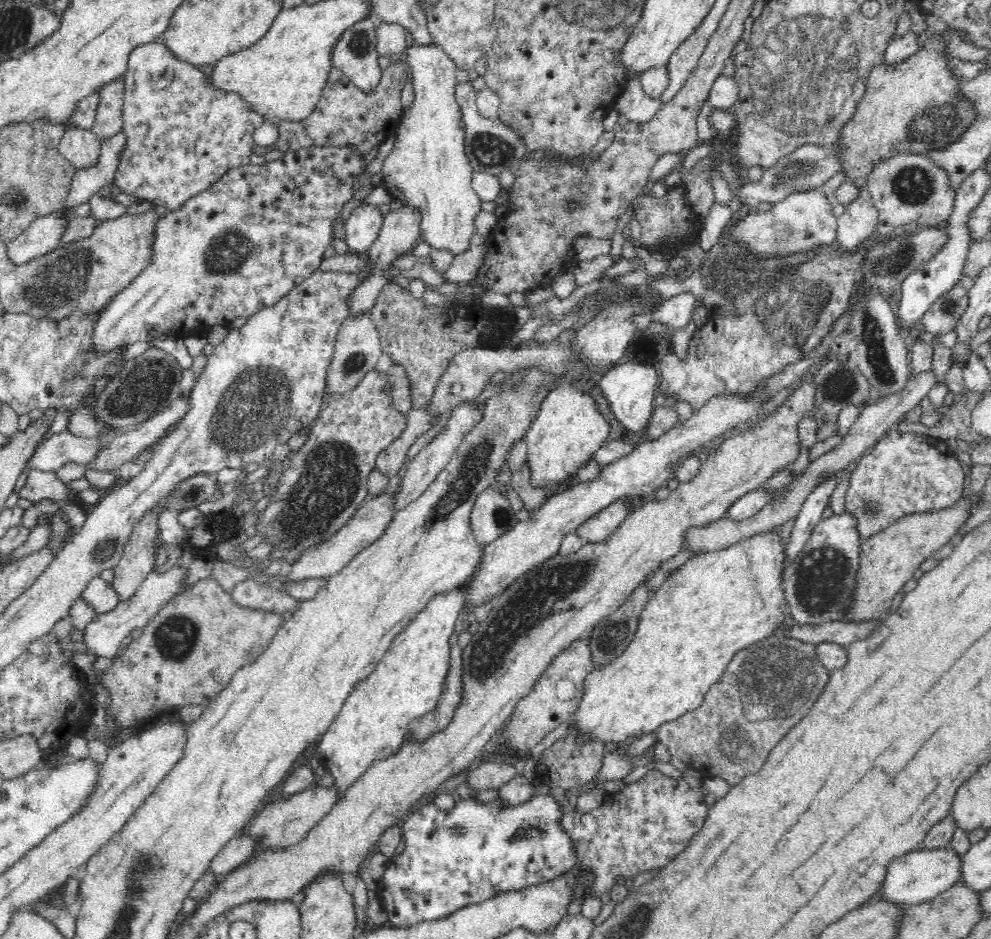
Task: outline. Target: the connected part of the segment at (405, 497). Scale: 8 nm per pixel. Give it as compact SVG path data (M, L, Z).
M472 401L462 402L460 406L452 409L448 422L446 422L440 433L436 434L430 444L420 450L414 458L411 458L410 464L406 466L406 470L402 474L402 480L400 480L400 488L395 493L395 512L402 511L410 502L419 498L424 493L425 488L430 486L430 483L436 479L436 475L445 467L451 454L464 438L464 435L481 419L481 414L481 407L474 407Z

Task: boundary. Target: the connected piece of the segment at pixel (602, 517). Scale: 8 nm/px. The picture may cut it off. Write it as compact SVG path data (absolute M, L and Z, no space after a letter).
M624 500L617 501L584 522L575 533L587 543L603 542L627 517L628 508Z

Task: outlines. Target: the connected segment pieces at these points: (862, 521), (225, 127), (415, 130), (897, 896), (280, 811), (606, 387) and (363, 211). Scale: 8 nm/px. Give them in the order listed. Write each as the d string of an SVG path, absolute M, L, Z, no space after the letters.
M890 428L872 448L849 467L848 492L844 496L844 510L856 521L857 536L863 540L875 536L884 529L910 515L936 513L956 505L963 496L964 470L956 454L945 440L913 431L900 431Z
M148 42L148 44L142 44L134 48L129 54L128 68L126 68L123 82L125 90L123 100L123 129L128 136L128 145L126 146L127 150L120 156L120 164L114 178L122 193L132 194L138 202L148 200L156 205L165 206L167 209L177 209L192 195L198 194L200 191L208 188L213 182L216 182L220 178L220 175L223 175L230 169L249 163L253 154L254 132L256 132L255 130L258 128L258 125L261 125L266 118L252 112L248 108L247 102L241 100L237 94L211 88L208 76L204 72L198 70L194 65L180 60L165 44Z
M434 39L432 42L413 42L405 49L403 58L410 73L414 100L410 107L403 110L397 138L390 152L382 160L381 184L386 187L392 199L398 198L403 206L415 208L421 214L420 239L426 239L434 249L446 249L456 256L468 250L470 238L474 234L475 219L481 211L481 200L471 185L473 168L467 159L464 147L465 128L460 107L456 100L455 88L457 65L444 53Z
M948 846L911 851L888 864L886 878L881 882L874 898L900 906L923 903L957 883L959 866L960 856L954 854Z
M335 784L333 786L316 786L310 787L298 794L292 794L286 800L276 800L270 804L266 804L264 808L250 821L242 830L244 833L252 833L252 835L260 835L262 844L258 849L264 847L285 847L290 843L295 843L307 833L307 830L314 826L324 815L328 814L332 807L339 801L338 789Z
M629 361L608 370L598 380L598 392L608 402L608 408L614 420L618 420L626 430L635 432L643 430L648 424L650 415L653 414L655 408L653 400L657 393L656 386L659 384L659 379L659 372L653 366Z
M367 202L353 211L344 220L344 240L350 253L357 254L367 251L376 240L383 221L381 207Z

